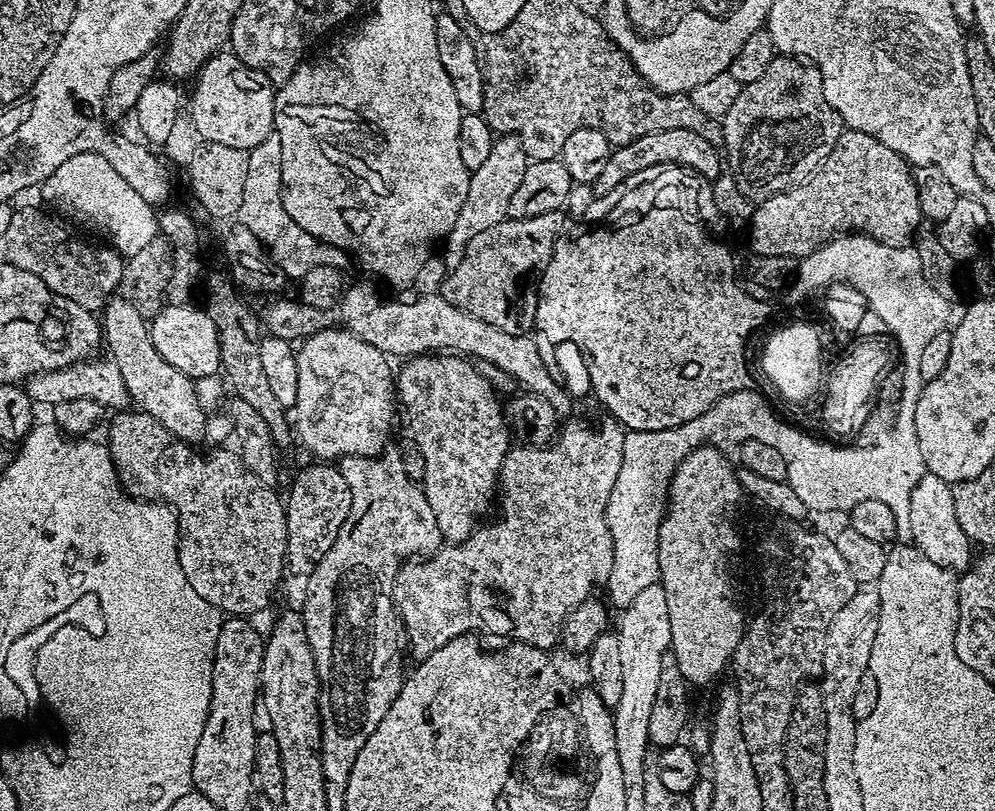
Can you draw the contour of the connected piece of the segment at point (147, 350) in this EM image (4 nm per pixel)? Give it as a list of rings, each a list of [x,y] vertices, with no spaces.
[[[114,294],[104,304],[101,317],[102,338],[109,348],[110,358],[122,373],[131,403],[141,412],[161,422],[172,436],[187,444],[198,446],[205,438],[207,411],[199,402],[195,381],[171,366],[154,346],[147,319],[124,296]]]

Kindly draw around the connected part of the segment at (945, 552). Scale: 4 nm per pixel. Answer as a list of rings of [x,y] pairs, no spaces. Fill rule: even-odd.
[[[925,474],[918,482],[918,486],[914,486],[910,498],[907,531],[912,532],[911,543],[919,548],[922,554],[926,554],[930,562],[938,562],[938,566],[951,568],[953,573],[959,574],[972,563],[974,548],[962,526],[958,526],[958,518],[954,514],[952,490],[953,485],[948,481]]]

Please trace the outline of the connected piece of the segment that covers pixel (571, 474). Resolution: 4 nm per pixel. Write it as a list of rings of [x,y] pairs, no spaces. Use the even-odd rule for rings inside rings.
[[[604,418],[601,424],[591,428],[584,420],[569,419],[568,425],[563,425],[562,431],[555,441],[547,446],[523,446],[524,448],[509,447],[508,457],[504,459],[504,465],[500,468],[500,482],[498,485],[498,508],[500,504],[500,517],[497,520],[489,519],[481,523],[476,531],[465,540],[445,543],[438,551],[433,552],[427,558],[417,559],[415,562],[406,562],[400,567],[396,576],[394,599],[404,622],[407,643],[410,652],[416,658],[423,658],[434,654],[446,642],[465,634],[479,633],[479,628],[484,632],[493,632],[496,636],[508,636],[513,641],[522,644],[532,644],[536,648],[551,649],[551,644],[557,643],[561,635],[564,622],[573,610],[586,599],[593,595],[596,584],[607,585],[612,579],[612,567],[616,554],[615,544],[612,541],[610,526],[608,525],[608,503],[610,502],[610,490],[614,490],[614,482],[618,479],[618,470],[622,467],[622,446],[624,445],[625,429],[617,420]]]

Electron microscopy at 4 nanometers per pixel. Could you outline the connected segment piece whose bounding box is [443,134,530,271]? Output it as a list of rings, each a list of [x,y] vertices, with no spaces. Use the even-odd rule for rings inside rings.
[[[516,134],[501,135],[493,141],[486,163],[469,175],[465,201],[455,215],[454,226],[444,239],[444,264],[447,271],[462,262],[462,254],[475,235],[496,226],[508,216],[511,195],[518,190],[529,163],[530,160]]]

